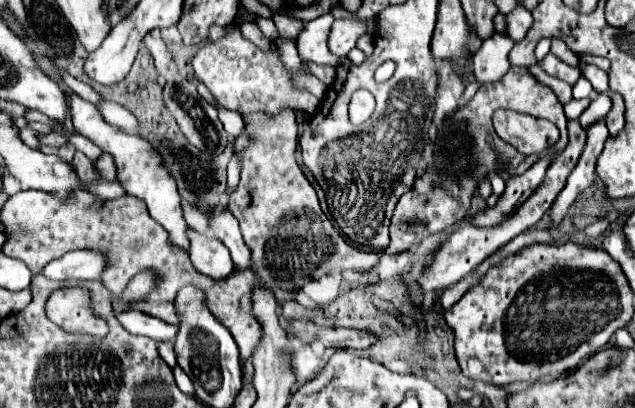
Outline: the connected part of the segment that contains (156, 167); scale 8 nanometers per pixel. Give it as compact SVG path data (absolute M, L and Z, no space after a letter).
M40 60L40 66L44 68L46 74L50 74L64 92L70 94L70 102L72 102L72 120L74 120L74 126L80 130L82 136L86 136L88 140L92 140L96 146L100 146L104 152L108 152L112 158L114 158L114 164L116 164L116 176L118 176L118 182L124 186L124 190L140 200L146 202L148 206L148 212L150 216L160 222L168 232L170 232L170 238L172 238L172 244L174 246L180 246L184 250L188 250L188 238L186 238L186 228L188 224L184 222L184 216L182 216L182 208L180 208L180 194L178 194L178 188L176 188L176 182L172 178L172 174L168 172L164 160L160 154L156 154L156 150L150 146L148 140L140 138L140 136L134 136L134 134L124 134L120 128L114 128L110 126L102 114L98 112L98 108L90 102L86 102L84 98L76 96L68 86L64 86L60 82L60 78L56 76L52 64L48 60Z

